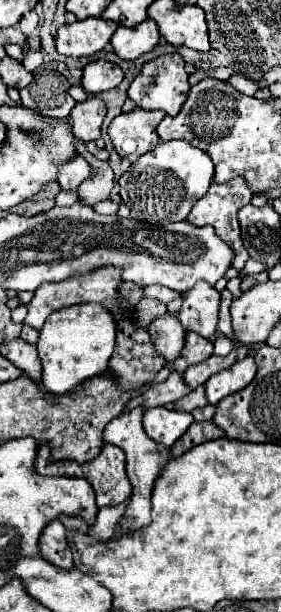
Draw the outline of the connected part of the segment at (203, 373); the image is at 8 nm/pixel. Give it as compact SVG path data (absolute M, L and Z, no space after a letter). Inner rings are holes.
M245 347L233 349L227 357L211 355L209 359L205 359L205 361L201 361L201 363L197 363L197 365L191 365L191 367L183 373L185 383L187 383L191 389L195 389L195 387L203 385L211 375L215 375L215 373L219 373L219 371L231 367L233 363L237 363L237 361L243 359L245 355L247 355L247 349L245 349Z

